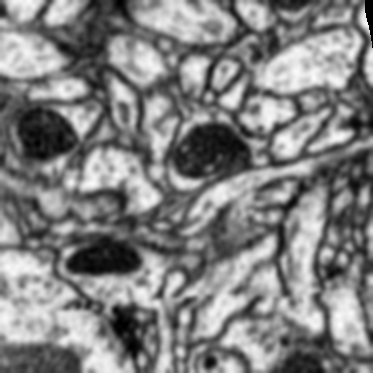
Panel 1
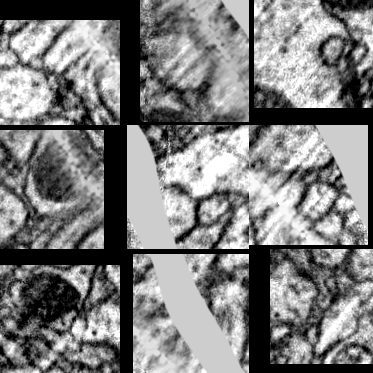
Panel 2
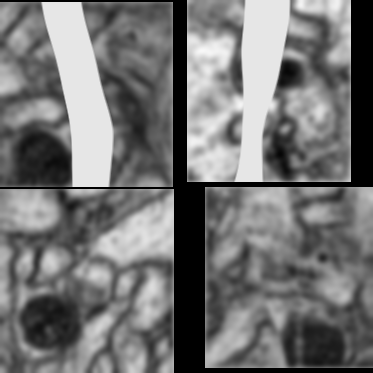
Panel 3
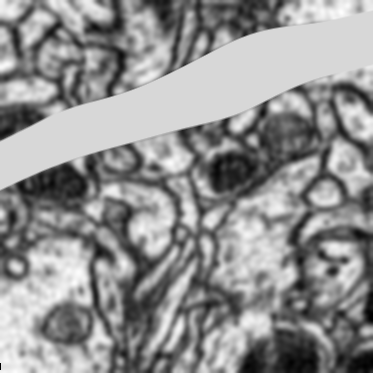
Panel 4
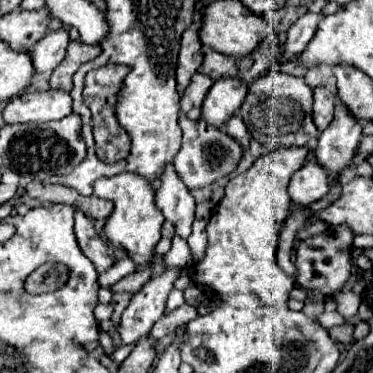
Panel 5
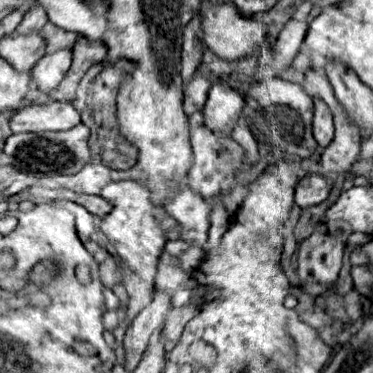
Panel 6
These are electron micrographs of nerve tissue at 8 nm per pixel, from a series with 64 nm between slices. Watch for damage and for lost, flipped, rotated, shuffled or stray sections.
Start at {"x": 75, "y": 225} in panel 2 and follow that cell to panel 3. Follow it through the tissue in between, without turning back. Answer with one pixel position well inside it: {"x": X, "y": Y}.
{"x": 230, "y": 250}

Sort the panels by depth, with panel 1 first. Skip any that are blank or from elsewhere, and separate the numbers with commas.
1, 2, 3, 4, 5, 6

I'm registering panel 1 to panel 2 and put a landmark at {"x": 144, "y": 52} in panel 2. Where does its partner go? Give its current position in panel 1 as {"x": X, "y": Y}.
{"x": 246, "y": 281}

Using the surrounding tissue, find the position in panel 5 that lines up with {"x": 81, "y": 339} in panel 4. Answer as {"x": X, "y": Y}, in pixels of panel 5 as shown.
{"x": 66, "y": 285}

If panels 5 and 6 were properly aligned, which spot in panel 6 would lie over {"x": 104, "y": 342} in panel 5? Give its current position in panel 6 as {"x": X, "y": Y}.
{"x": 118, "y": 352}

